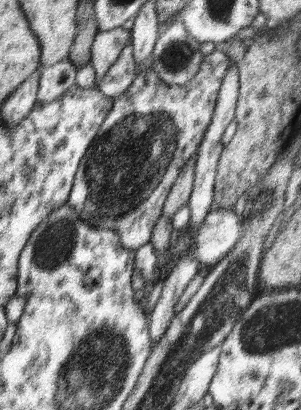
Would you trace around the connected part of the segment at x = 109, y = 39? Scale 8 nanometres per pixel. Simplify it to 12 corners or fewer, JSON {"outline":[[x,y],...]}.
{"outline":[[129,24],[99,32],[90,65],[100,81],[131,41]]}

